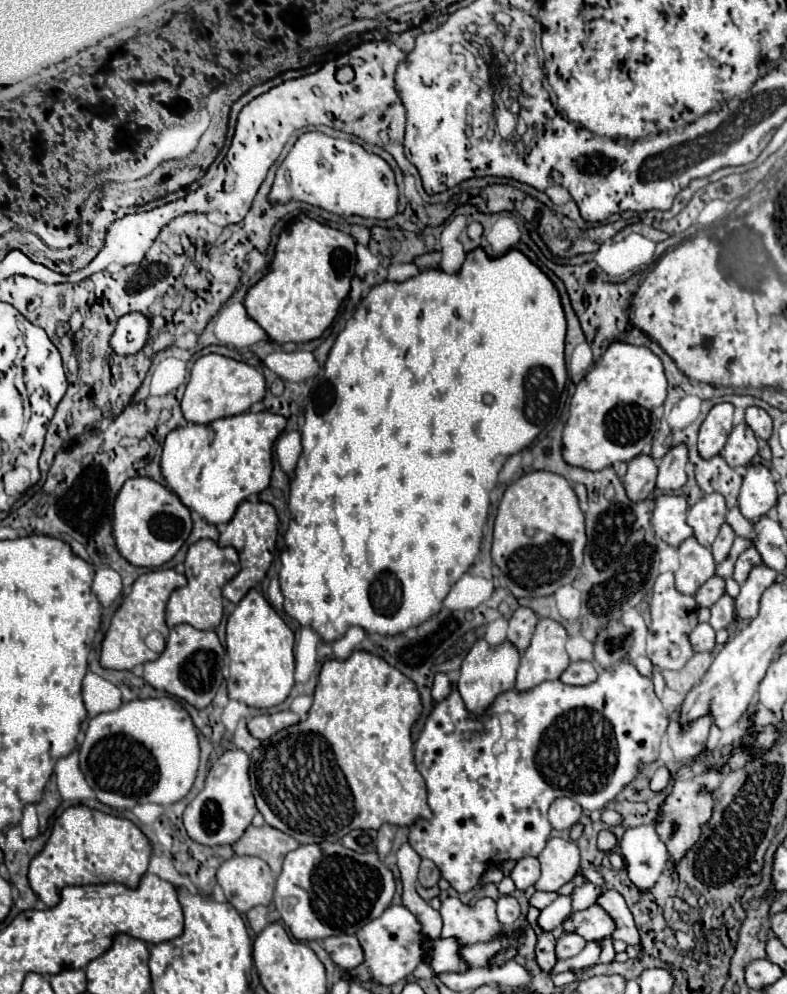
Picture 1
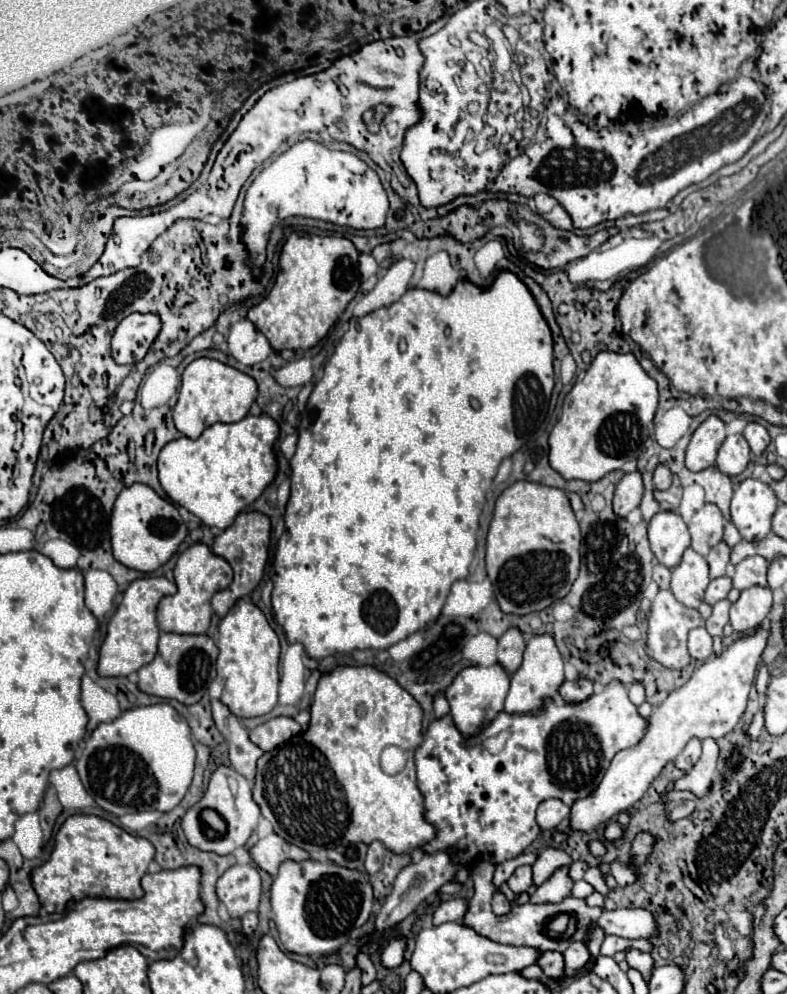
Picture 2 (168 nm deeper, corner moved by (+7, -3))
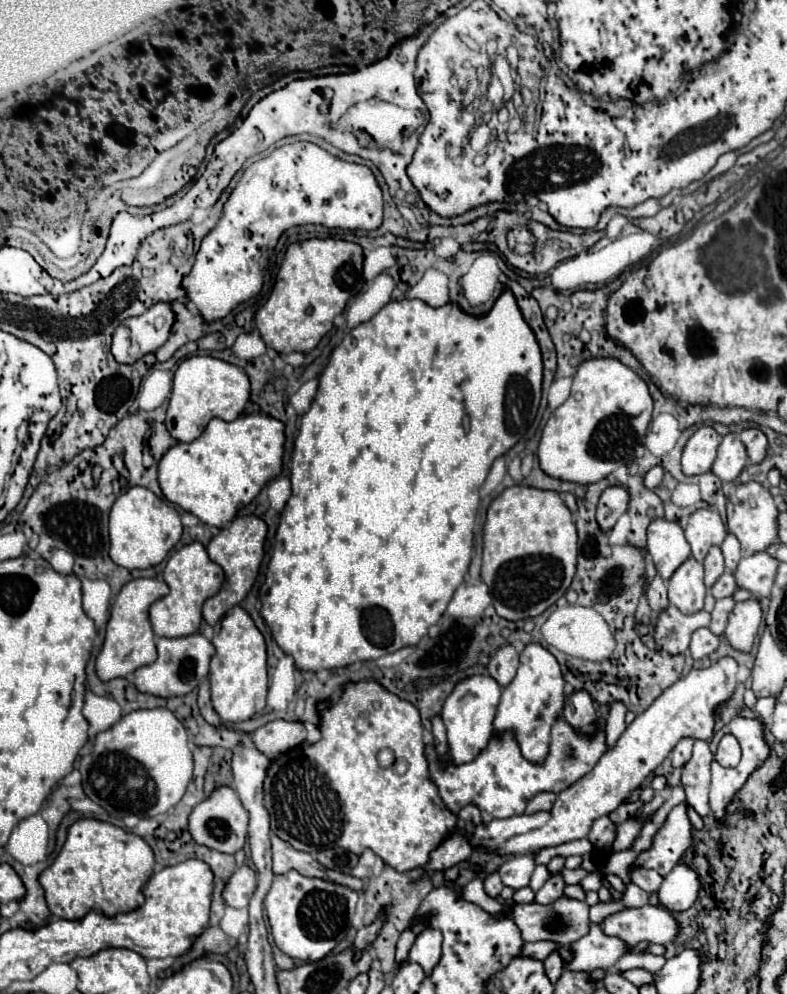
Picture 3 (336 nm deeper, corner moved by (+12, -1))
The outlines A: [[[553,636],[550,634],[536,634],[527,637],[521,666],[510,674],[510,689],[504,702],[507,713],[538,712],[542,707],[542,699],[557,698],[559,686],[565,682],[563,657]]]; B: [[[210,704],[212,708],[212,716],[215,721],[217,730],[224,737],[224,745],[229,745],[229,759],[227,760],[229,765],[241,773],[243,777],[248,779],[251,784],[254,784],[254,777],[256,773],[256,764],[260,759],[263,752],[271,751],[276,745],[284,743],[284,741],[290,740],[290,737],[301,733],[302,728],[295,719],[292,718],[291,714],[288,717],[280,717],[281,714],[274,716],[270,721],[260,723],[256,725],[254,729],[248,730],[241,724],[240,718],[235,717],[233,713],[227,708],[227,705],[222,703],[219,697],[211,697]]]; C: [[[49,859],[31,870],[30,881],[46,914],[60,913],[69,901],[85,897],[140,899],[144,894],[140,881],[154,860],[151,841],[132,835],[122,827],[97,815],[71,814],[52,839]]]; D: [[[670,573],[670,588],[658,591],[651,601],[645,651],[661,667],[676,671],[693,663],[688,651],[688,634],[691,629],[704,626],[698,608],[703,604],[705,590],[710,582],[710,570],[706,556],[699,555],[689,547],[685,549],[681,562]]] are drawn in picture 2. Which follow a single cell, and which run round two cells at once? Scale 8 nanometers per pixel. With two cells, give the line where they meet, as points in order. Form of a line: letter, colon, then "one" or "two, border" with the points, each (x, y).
A: one
B: two, border (248, 730), (248, 737), (264, 751)
C: one
D: two, border (670, 588), (672, 594), (680, 602), (697, 609)

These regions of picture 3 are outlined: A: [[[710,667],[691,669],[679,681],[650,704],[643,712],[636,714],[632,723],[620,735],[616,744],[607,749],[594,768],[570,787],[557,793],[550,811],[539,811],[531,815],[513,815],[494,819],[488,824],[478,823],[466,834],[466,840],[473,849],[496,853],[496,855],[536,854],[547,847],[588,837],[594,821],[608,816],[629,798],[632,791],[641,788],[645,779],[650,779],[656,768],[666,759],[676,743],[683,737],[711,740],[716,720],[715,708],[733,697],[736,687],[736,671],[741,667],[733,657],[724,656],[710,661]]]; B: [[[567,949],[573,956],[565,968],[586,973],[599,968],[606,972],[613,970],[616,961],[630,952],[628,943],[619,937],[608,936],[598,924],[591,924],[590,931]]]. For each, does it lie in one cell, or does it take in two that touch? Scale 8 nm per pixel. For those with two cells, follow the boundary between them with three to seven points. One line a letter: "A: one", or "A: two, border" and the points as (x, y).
A: one
B: one

